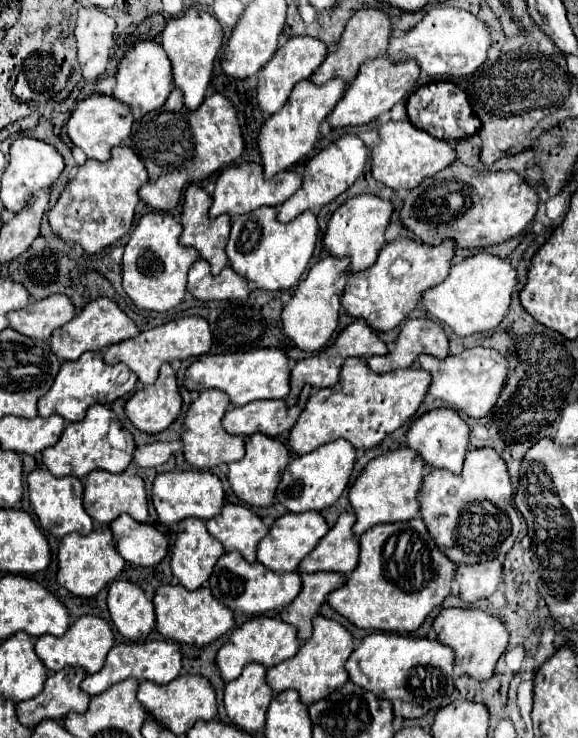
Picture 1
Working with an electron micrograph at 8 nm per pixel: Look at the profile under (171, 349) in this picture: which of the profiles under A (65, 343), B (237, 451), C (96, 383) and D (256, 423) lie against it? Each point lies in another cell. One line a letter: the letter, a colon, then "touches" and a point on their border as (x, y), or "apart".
A: touches (123, 340)
B: apart
C: touches (121, 363)
D: apart

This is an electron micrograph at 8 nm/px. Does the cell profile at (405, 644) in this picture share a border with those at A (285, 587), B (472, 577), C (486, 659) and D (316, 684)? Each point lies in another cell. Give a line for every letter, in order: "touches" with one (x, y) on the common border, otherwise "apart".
A: apart
B: apart
C: touches (449, 647)
D: touches (346, 661)

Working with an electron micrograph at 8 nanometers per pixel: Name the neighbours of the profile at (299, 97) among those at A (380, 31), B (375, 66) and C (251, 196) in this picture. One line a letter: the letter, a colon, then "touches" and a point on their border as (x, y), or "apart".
A: touches (327, 80)
B: touches (338, 101)
C: touches (275, 174)

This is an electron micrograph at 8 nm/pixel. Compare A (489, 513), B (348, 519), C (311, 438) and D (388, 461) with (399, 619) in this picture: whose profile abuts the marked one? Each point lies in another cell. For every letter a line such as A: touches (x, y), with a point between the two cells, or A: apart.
A: touches (435, 541)
B: touches (358, 558)
C: apart
D: touches (388, 523)

